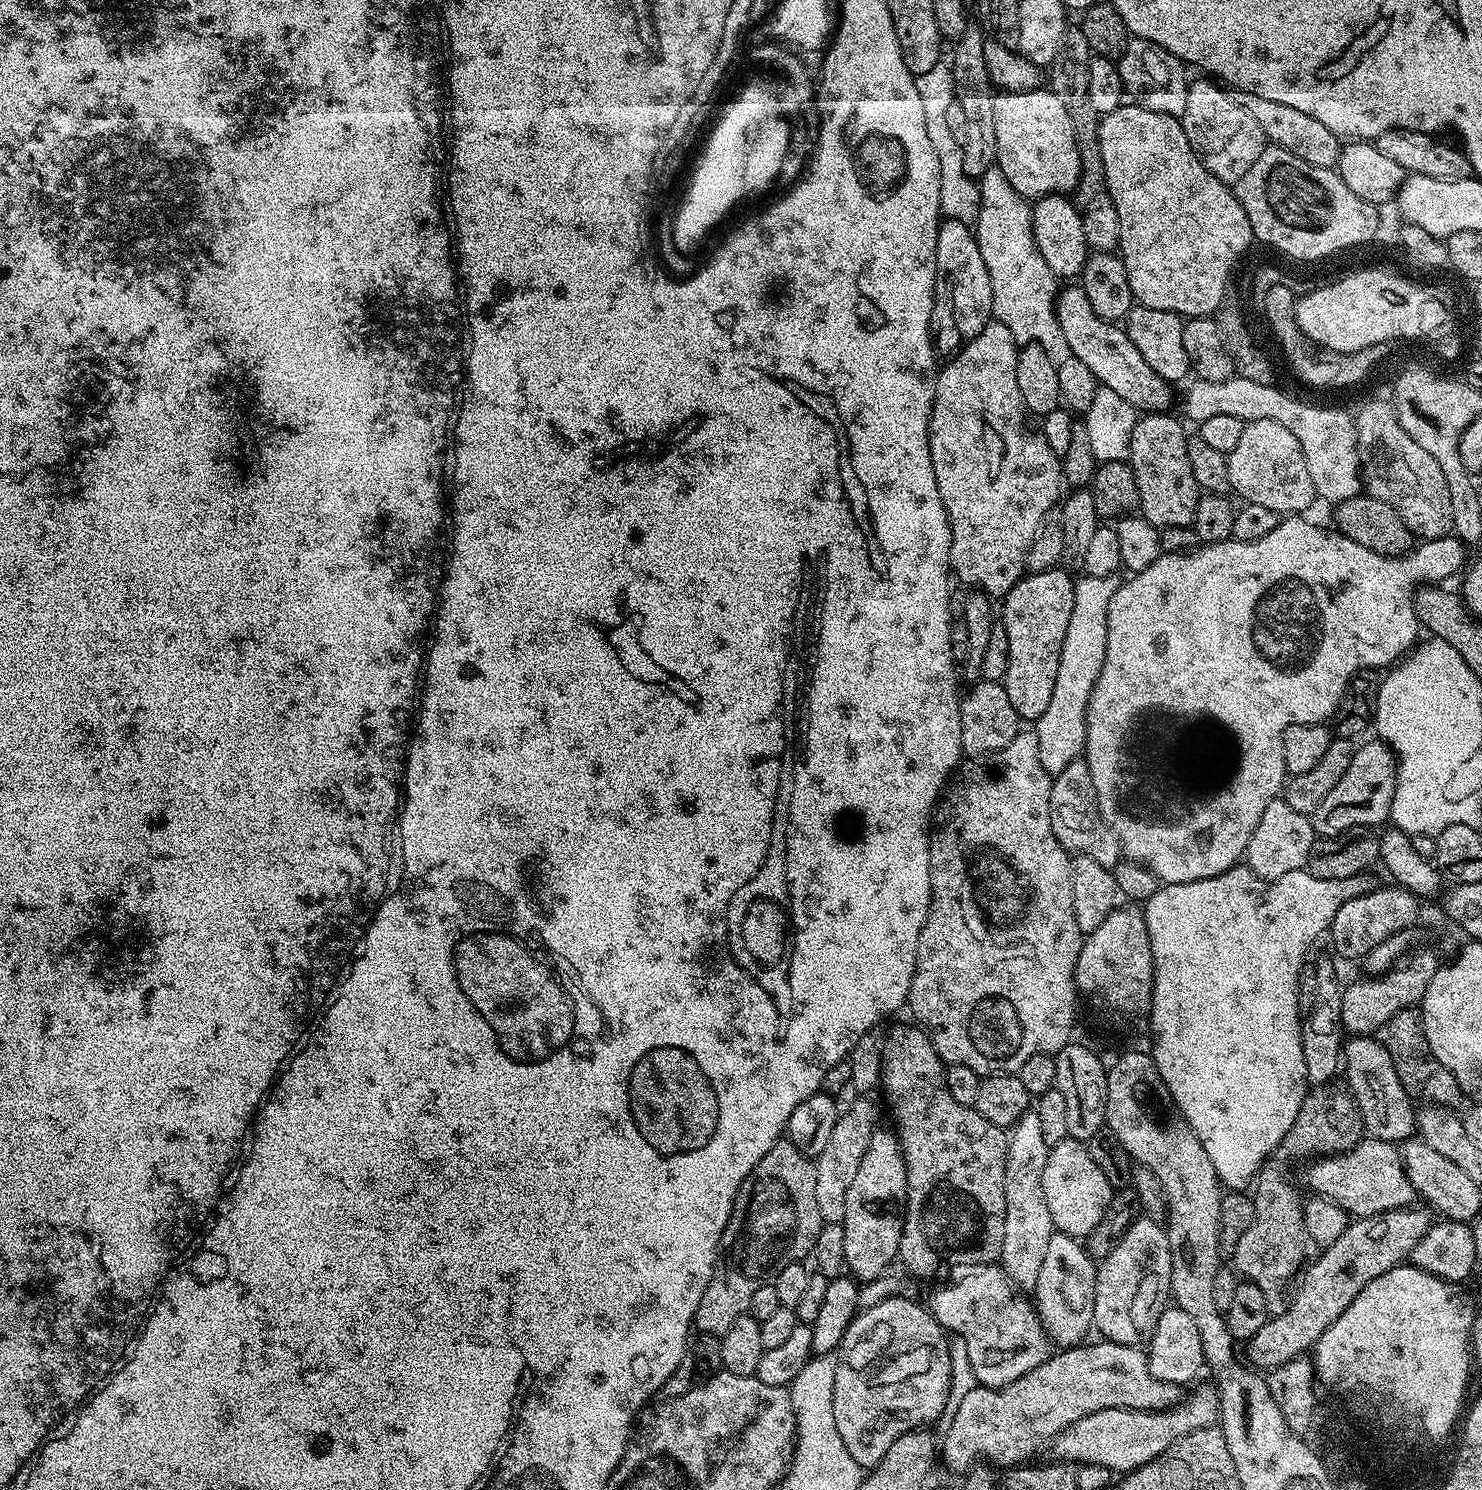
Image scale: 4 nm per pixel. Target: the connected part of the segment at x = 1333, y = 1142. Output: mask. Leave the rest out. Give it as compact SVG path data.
M1316 1086L1305 1095L1302 1106L1298 1110L1298 1118L1294 1118L1294 1126L1282 1138L1282 1142L1277 1146L1274 1158L1269 1159L1261 1167L1254 1180L1254 1222L1246 1234L1238 1241L1238 1246L1234 1254L1230 1257L1230 1264L1233 1269L1247 1283L1258 1286L1262 1294L1266 1294L1266 1306L1272 1316L1280 1316L1292 1305L1292 1297L1300 1288L1300 1281L1310 1270L1310 1266L1316 1261L1318 1249L1314 1238L1310 1238L1310 1230L1306 1230L1306 1218L1304 1217L1304 1200L1300 1192L1291 1184L1284 1180L1284 1175L1288 1172L1288 1164L1295 1160L1307 1161L1309 1158L1319 1158L1322 1156L1337 1156L1339 1152L1349 1152L1359 1140L1365 1139L1364 1123L1362 1114L1354 1102L1351 1092L1343 1087L1337 1086Z

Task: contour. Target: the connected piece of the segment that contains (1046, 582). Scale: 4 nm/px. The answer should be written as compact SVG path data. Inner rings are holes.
M1063 567L1047 568L1041 572L1028 572L1002 597L1006 630L1006 643L1010 646L1010 662L1006 664L1006 674L1002 681L1010 706L1020 715L1021 721L1035 722L1042 718L1046 706L1050 706L1050 694L1054 694L1054 678L1058 678L1058 662L1062 658L1062 642L1066 629L1070 626L1070 613L1074 611L1073 573L1063 572Z

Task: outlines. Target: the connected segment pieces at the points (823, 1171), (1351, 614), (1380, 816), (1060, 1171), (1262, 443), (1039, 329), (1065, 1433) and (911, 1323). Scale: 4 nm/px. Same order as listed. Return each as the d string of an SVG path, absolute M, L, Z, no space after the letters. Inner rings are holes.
M859 1098L850 1106L850 1110L841 1112L838 1122L834 1122L834 1131L831 1132L830 1138L822 1150L822 1154L815 1157L816 1186L814 1188L814 1194L818 1197L818 1210L822 1214L825 1224L844 1223L846 1194L850 1191L850 1182L854 1182L854 1174L862 1162L862 1154L866 1154L866 1150L870 1146L870 1138L878 1130L878 1124L876 1124L876 1108L868 1100L871 1099Z
M1308 518L1281 519L1280 524L1274 526L1274 530L1270 530L1270 534L1266 534L1266 538L1258 538L1258 542L1242 542L1241 540L1231 539L1223 540L1217 544L1205 544L1191 552L1165 552L1150 566L1146 566L1146 570L1129 575L1127 577L1129 580L1125 579L1121 583L1120 589L1114 594L1114 598L1110 598L1106 658L1102 662L1102 674L1098 674L1098 682L1094 682L1094 690L1090 694L1090 702L1086 710L1086 738L1084 739L1082 759L1088 763L1090 782L1094 782L1094 794L1096 795L1098 810L1102 814L1106 826L1110 826L1110 830L1114 830L1114 834L1120 843L1121 853L1127 859L1149 868L1164 884L1185 884L1195 880L1205 880L1237 867L1244 860L1244 851L1250 842L1250 834L1254 834L1254 826L1258 826L1258 818L1262 818L1266 806L1270 806L1270 802L1277 799L1284 791L1286 777L1288 776L1286 762L1282 758L1282 734L1284 731L1295 724L1318 724L1327 721L1339 709L1340 699L1344 696L1346 686L1352 681L1357 672L1361 670L1381 670L1380 668L1384 667L1384 669L1387 669L1389 666L1395 665L1405 654L1411 653L1417 643L1416 631L1421 631L1422 628L1419 618L1416 617L1416 602L1414 599L1416 589L1421 586L1439 585L1444 582L1447 576L1454 575L1456 571L1459 573L1465 567L1464 551L1466 551L1466 545L1464 541L1456 539L1455 535L1452 534L1440 536L1436 540L1423 541L1419 545L1421 548L1419 546L1413 547L1407 554L1397 558L1375 553L1374 550L1366 549L1364 546L1360 546L1358 542L1351 541L1350 538L1337 530L1327 532L1326 529L1319 528L1318 525L1311 524L1310 521L1304 519Z
M1372 738L1369 744L1364 744L1361 748L1359 745L1352 753L1346 774L1342 774L1342 779L1334 785L1334 790L1326 794L1322 806L1318 806L1318 810L1311 815L1312 828L1317 837L1340 836L1349 830L1371 829L1376 826L1372 824L1383 825L1392 815L1396 761L1392 749L1379 738Z
M1069 1138L1048 1149L1046 1170L1042 1170L1042 1195L1046 1197L1055 1231L1087 1238L1090 1230L1102 1222L1113 1193L1106 1174L1102 1174L1102 1170L1098 1170L1098 1162L1090 1158L1085 1141Z
M1249 420L1242 430L1242 438L1232 452L1227 453L1230 470L1230 489L1237 492L1241 501L1266 506L1281 514L1304 514L1318 497L1314 490L1314 482L1310 482L1310 470L1306 470L1306 458L1302 454L1302 446L1286 426L1278 426L1278 422L1269 420Z
M998 167L986 170L978 183L980 209L974 231L978 250L982 250L982 262L986 262L990 274L993 317L1010 330L1017 345L1040 344L1049 350L1063 349L1064 339L1056 317L1058 278L1046 266L1042 254L1038 254L1029 201L1010 186L1010 178Z
M1211 1383L1204 1384L1197 1392L1187 1393L1186 1398L1172 1408L1161 1412L1130 1410L1129 1408L1107 1408L1094 1414L1078 1418L1066 1430L1062 1430L1052 1440L1050 1452L1060 1462L1073 1466L1093 1464L1109 1468L1113 1474L1127 1474L1135 1468L1146 1466L1158 1454L1162 1454L1178 1438L1194 1430L1213 1427L1220 1414L1220 1393Z
M895 1296L889 1300L878 1302L878 1306L863 1309L852 1320L846 1330L838 1349L838 1374L834 1374L834 1423L838 1426L838 1434L842 1434L842 1442L846 1442L846 1450L850 1450L850 1458L858 1462L858 1466L871 1470L878 1462L882 1462L882 1454L894 1446L894 1442L902 1434L914 1432L928 1426L928 1423L939 1421L942 1410L946 1406L946 1398L950 1394L950 1354L948 1353L949 1337L945 1329L932 1316L927 1307L924 1308L916 1300L903 1300Z

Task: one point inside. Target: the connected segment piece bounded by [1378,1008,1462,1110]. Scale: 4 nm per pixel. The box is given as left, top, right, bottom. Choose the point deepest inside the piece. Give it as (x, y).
(1424, 1078)

